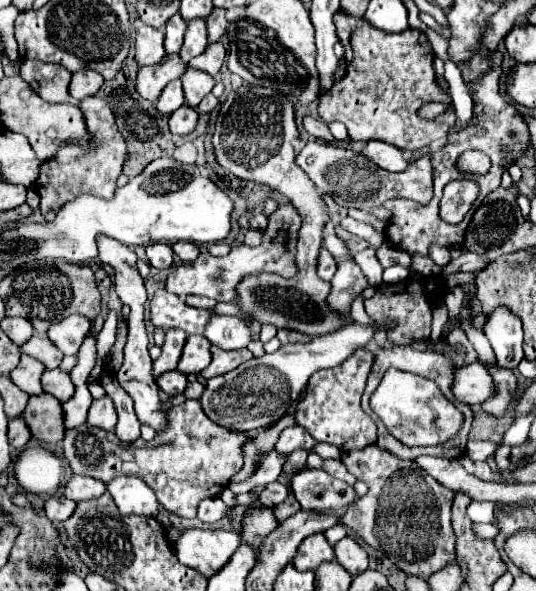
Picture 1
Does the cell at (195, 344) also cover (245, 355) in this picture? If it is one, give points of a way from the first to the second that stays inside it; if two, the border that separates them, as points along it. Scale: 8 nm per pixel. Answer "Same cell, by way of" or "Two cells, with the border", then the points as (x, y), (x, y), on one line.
Two cells, with the border (200, 374), (211, 363), (211, 348), (213, 346)

